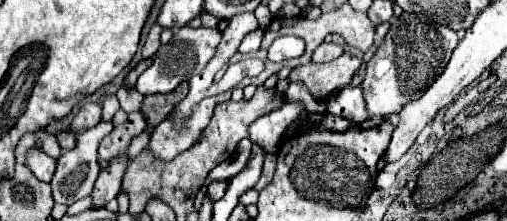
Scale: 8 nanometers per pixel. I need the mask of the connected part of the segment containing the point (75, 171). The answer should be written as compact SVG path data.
M101 121L97 127L85 129L77 133L77 145L71 151L63 151L63 157L57 161L57 171L51 179L51 189L53 189L53 199L55 203L63 205L73 205L75 201L87 197L93 191L95 179L99 175L99 165L97 165L97 147L105 135L109 135L113 129L113 123Z

